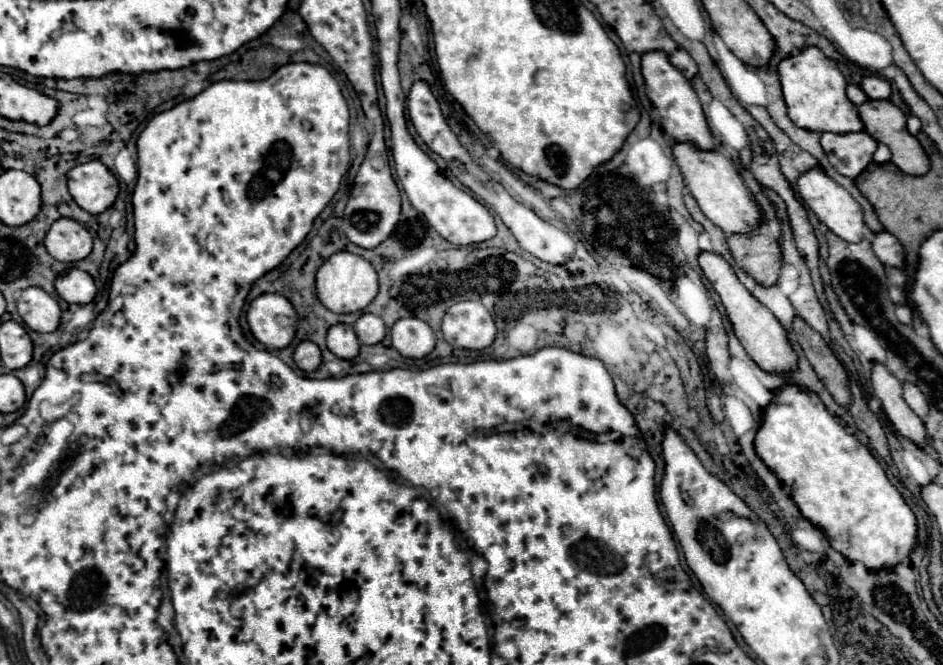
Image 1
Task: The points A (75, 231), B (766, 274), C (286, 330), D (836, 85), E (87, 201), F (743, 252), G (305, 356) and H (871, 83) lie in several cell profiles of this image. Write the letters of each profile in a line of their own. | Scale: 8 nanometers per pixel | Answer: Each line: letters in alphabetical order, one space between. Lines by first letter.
A
B F
C
D
E
G
H

